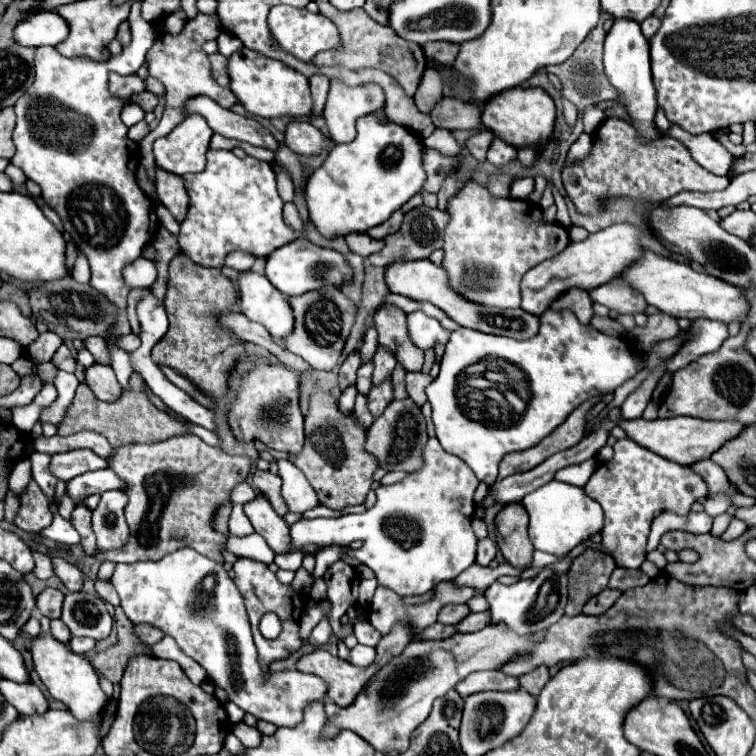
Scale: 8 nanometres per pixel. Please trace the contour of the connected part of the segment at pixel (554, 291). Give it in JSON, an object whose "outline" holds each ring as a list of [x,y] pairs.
{"outline":[[[614,224],[596,234],[590,234],[582,242],[572,242],[558,256],[544,260],[536,268],[528,270],[528,274],[522,278],[522,308],[530,314],[540,316],[550,308],[556,298],[560,298],[574,286],[580,290],[592,290],[610,282],[620,274],[620,270],[628,268],[628,262],[632,264],[640,256],[640,236],[642,230],[634,224]]]}

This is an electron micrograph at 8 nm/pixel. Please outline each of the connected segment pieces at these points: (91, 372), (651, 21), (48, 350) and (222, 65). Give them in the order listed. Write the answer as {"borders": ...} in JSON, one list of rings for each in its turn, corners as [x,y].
{"borders":[[[[94,364],[86,370],[86,384],[92,388],[94,396],[104,402],[116,402],[122,394],[122,386],[116,382],[110,366]]],[[[648,16],[641,24],[641,30],[647,39],[650,39],[660,28],[660,18]]],[[[44,332],[36,342],[32,342],[32,346],[26,350],[26,356],[34,362],[34,364],[42,364],[52,360],[54,352],[60,348],[64,340],[56,334],[56,332]]],[[[210,54],[208,56],[210,64],[212,64],[212,78],[220,84],[220,86],[228,86],[228,74],[226,74],[226,58],[222,54]]]]}

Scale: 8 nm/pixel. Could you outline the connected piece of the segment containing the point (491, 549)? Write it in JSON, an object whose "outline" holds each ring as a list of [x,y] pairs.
{"outline":[[[490,538],[478,540],[478,554],[476,554],[476,564],[480,566],[490,566],[490,562],[496,558],[496,542],[492,542]]]}

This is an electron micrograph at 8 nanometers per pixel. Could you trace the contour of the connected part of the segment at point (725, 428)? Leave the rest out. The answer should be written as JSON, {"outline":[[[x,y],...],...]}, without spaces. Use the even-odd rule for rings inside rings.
{"outline":[[[678,416],[678,418],[668,418],[668,420],[644,420],[644,418],[636,418],[632,422],[618,422],[628,438],[632,438],[636,444],[646,446],[648,450],[672,460],[672,462],[680,462],[680,464],[694,464],[700,460],[710,458],[716,450],[720,450],[728,440],[736,438],[736,434],[740,434],[746,426],[734,420],[726,420],[726,422],[716,422],[716,420],[700,420],[700,418],[690,418],[690,416]]]}

